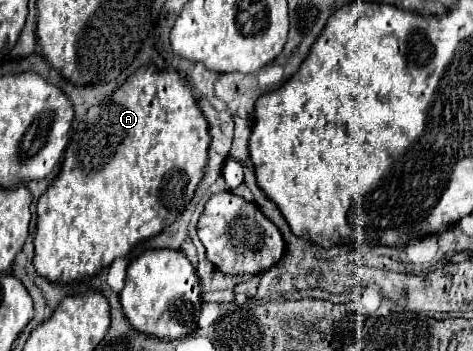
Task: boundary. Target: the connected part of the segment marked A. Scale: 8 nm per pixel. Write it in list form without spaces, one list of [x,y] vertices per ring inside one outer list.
[[[153,65],[137,69],[113,95],[109,103],[103,103],[99,107],[91,107],[87,113],[87,119],[79,123],[77,131],[71,137],[71,143],[65,151],[65,161],[55,177],[55,181],[49,185],[49,189],[39,197],[37,201],[37,231],[35,231],[35,255],[33,255],[33,265],[35,271],[49,279],[51,283],[71,283],[79,281],[83,277],[97,275],[105,267],[113,263],[117,257],[127,257],[127,253],[137,245],[141,239],[149,239],[157,235],[165,225],[171,225],[177,215],[183,211],[185,203],[191,201],[203,171],[207,163],[207,149],[209,149],[209,131],[207,131],[207,121],[203,119],[203,113],[197,109],[199,105],[195,103],[195,97],[191,95],[191,87],[185,83],[185,79],[177,71],[157,71]]]

